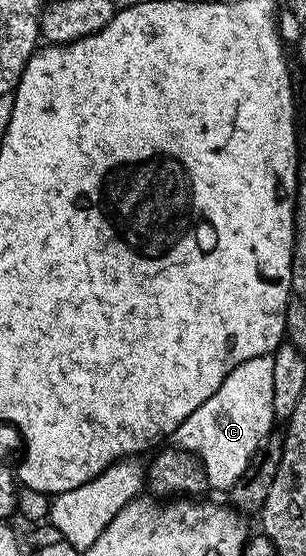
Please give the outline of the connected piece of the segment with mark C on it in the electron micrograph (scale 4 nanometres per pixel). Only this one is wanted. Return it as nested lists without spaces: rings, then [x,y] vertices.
[[[265,354],[244,360],[244,364],[232,368],[224,384],[220,384],[220,388],[216,388],[216,392],[212,392],[212,396],[208,396],[208,400],[204,400],[196,412],[192,412],[192,416],[188,416],[188,420],[184,420],[184,424],[180,424],[172,436],[173,445],[192,452],[201,460],[206,481],[213,489],[215,486],[222,492],[229,491],[230,486],[244,476],[258,445],[265,442],[275,429],[276,419],[272,408],[273,363],[273,357]]]

